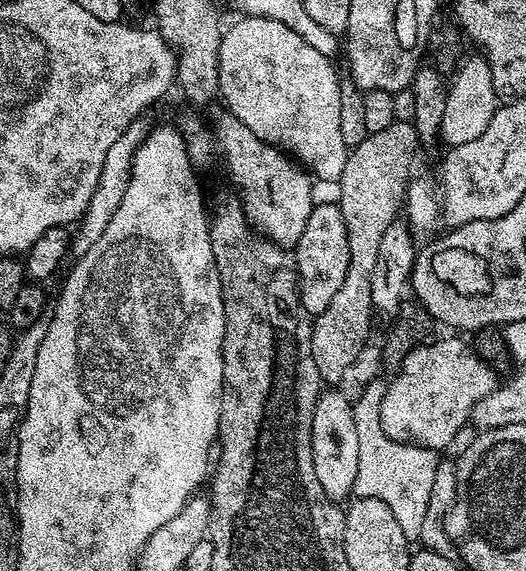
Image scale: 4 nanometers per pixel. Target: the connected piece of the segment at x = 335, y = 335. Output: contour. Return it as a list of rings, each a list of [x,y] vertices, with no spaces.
[[[394,121],[384,132],[367,134],[366,139],[346,155],[344,172],[336,183],[339,194],[336,205],[344,216],[344,228],[348,228],[348,273],[344,284],[340,284],[340,292],[332,296],[328,308],[312,322],[312,356],[323,383],[338,384],[366,346],[370,313],[376,310],[372,300],[372,274],[384,232],[389,225],[397,223],[403,213],[406,192],[412,181],[410,169],[418,149],[420,143],[414,123]]]

